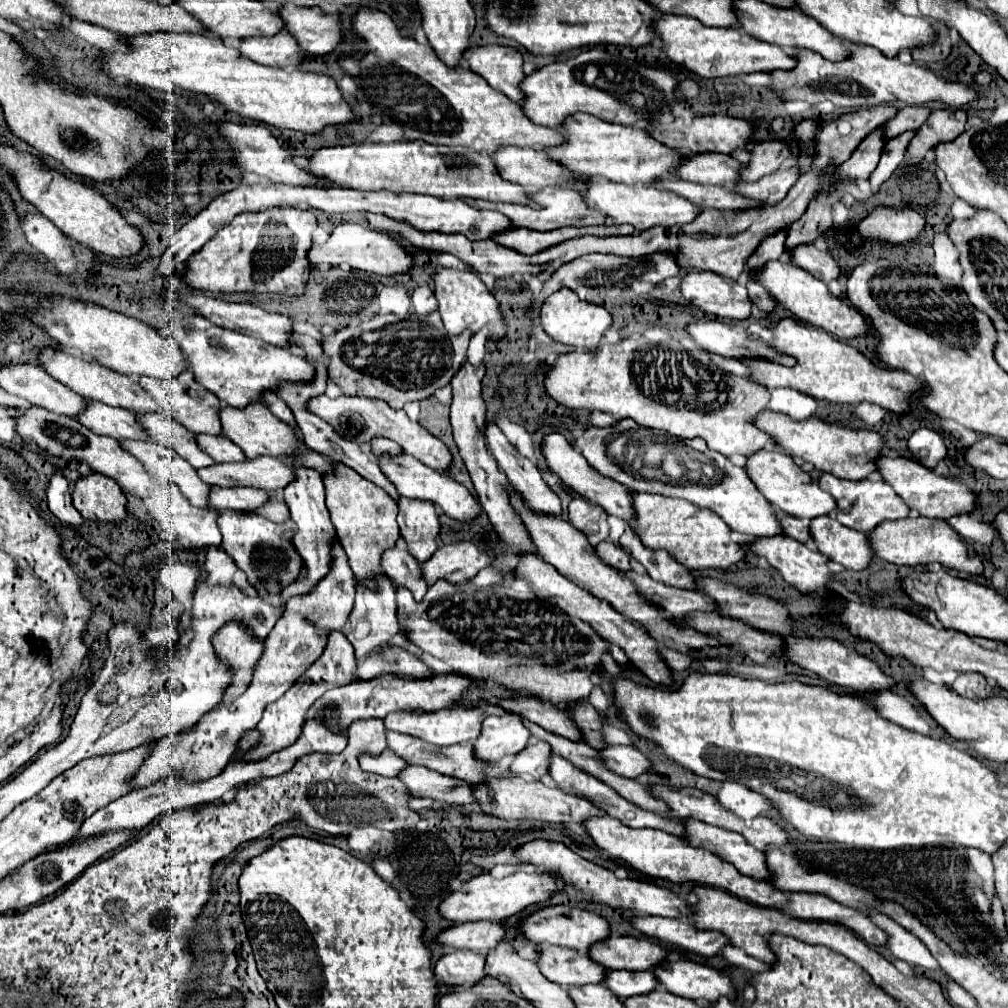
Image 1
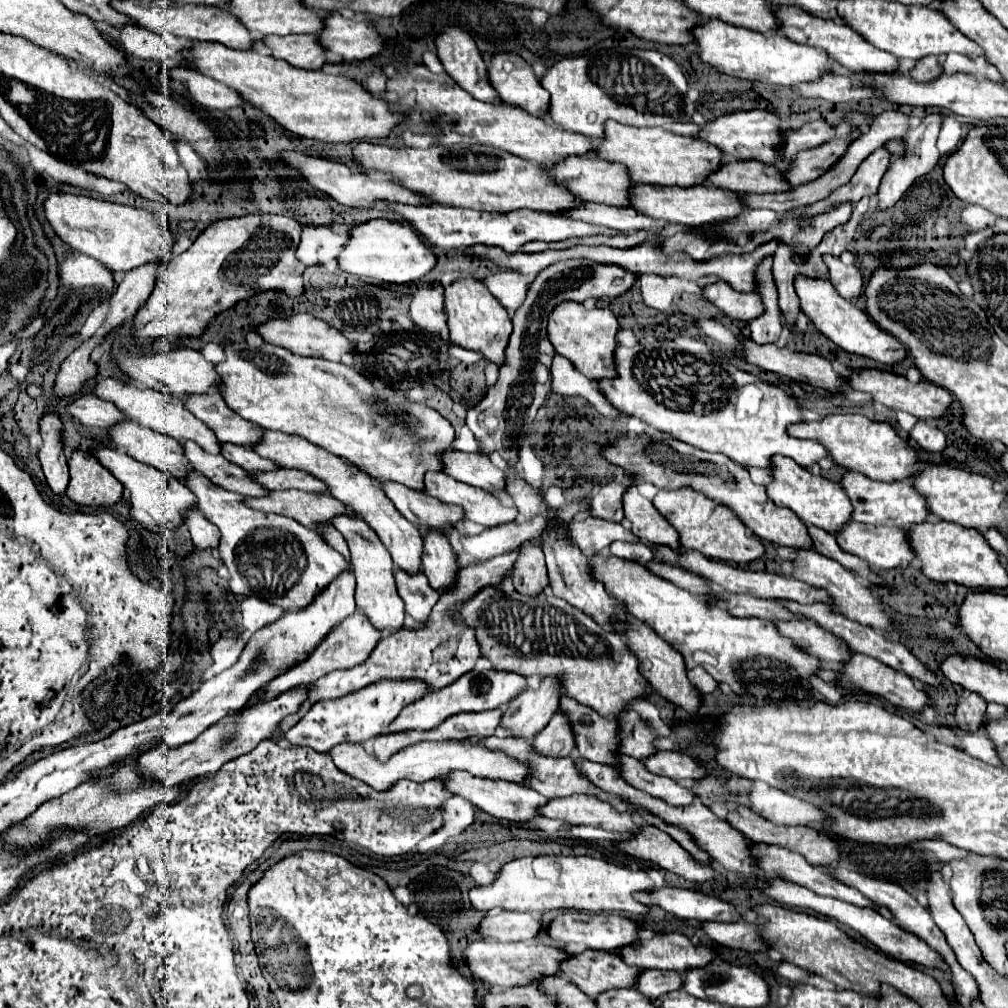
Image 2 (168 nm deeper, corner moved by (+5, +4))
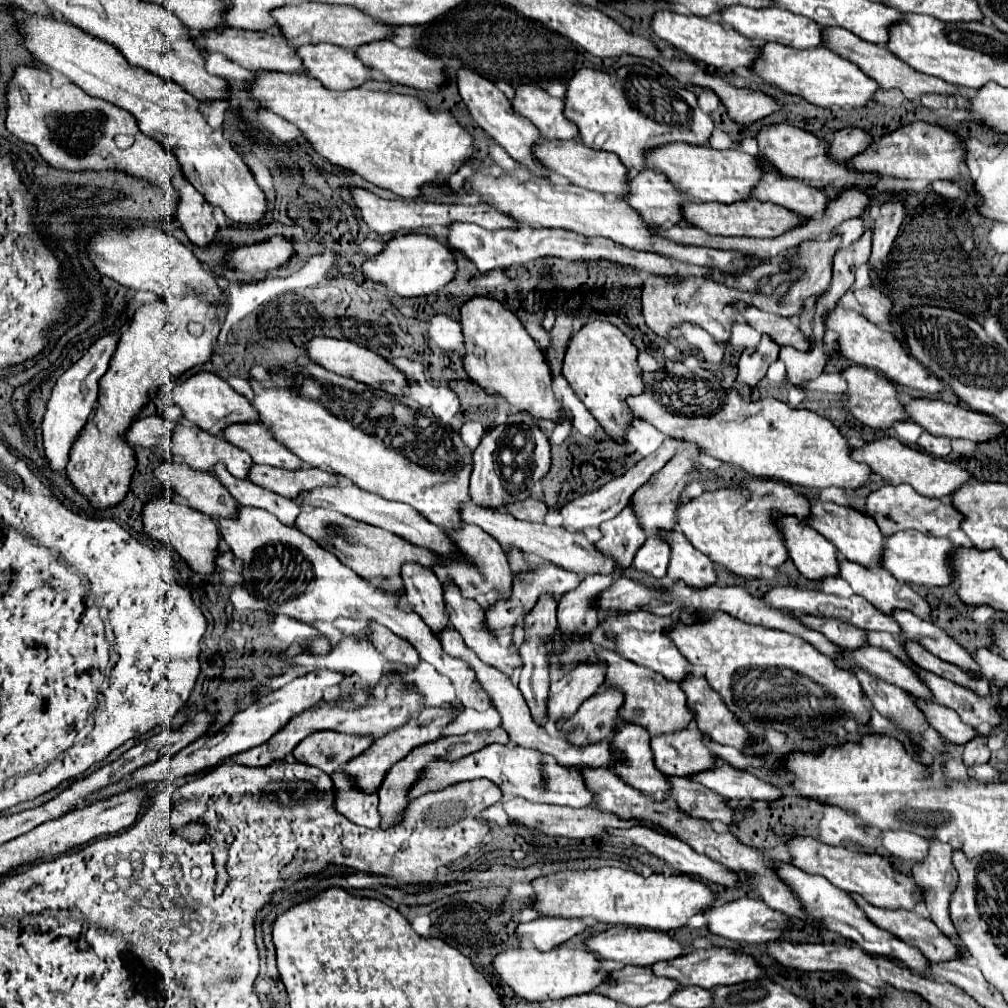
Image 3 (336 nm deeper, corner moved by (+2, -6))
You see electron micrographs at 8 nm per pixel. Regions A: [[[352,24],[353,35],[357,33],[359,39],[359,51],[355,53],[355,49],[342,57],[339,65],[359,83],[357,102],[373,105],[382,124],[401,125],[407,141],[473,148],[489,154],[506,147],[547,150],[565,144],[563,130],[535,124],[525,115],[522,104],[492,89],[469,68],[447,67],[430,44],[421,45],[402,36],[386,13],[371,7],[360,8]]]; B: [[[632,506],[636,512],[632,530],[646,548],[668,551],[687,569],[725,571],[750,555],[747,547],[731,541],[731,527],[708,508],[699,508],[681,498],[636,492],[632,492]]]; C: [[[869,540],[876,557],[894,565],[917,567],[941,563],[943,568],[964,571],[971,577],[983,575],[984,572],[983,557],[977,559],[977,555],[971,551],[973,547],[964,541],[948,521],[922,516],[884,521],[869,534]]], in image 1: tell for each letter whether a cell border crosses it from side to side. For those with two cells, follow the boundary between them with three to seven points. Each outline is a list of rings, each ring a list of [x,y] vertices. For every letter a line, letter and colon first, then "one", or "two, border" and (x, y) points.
A: one
B: one
C: one

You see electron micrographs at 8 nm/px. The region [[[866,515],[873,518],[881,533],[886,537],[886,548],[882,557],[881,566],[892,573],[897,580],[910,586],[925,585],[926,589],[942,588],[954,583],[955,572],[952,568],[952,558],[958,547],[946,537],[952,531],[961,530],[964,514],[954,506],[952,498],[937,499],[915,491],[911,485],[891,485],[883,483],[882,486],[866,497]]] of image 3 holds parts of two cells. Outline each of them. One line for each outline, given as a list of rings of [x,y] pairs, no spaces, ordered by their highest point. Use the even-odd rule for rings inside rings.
[[[911,485],[882,486],[866,497],[866,515],[873,518],[883,536],[890,537],[900,531],[915,530],[924,535],[946,538],[952,531],[961,530],[964,514],[954,506],[952,498],[937,499],[915,491]]]
[[[900,531],[886,537],[886,548],[882,557],[881,566],[892,573],[897,580],[910,586],[925,585],[926,589],[942,588],[954,583],[955,572],[952,568],[952,558],[958,547],[947,538],[924,535],[920,531]]]

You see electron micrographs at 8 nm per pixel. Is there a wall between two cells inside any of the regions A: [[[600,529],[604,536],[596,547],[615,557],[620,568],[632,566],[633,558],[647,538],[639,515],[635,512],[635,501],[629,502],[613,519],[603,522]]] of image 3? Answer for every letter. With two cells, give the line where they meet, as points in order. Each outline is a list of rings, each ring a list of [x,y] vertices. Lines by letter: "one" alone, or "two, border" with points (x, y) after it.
A: one

